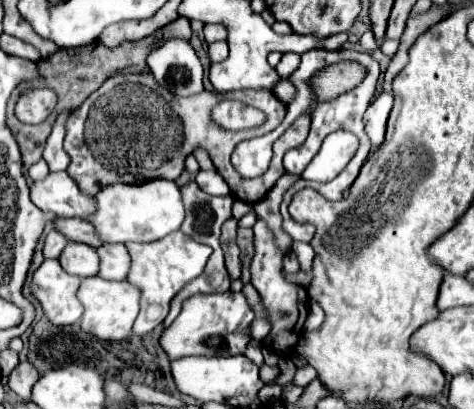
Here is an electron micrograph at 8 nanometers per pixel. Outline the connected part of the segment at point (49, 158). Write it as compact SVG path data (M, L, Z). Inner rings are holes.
M63 111L57 117L57 123L55 123L51 135L47 137L47 143L45 143L45 149L43 149L43 159L47 161L47 165L49 165L51 171L63 171L69 165L69 157L67 157L67 153L63 149L63 137L65 137L63 125L65 125L65 117L69 113L71 111Z

